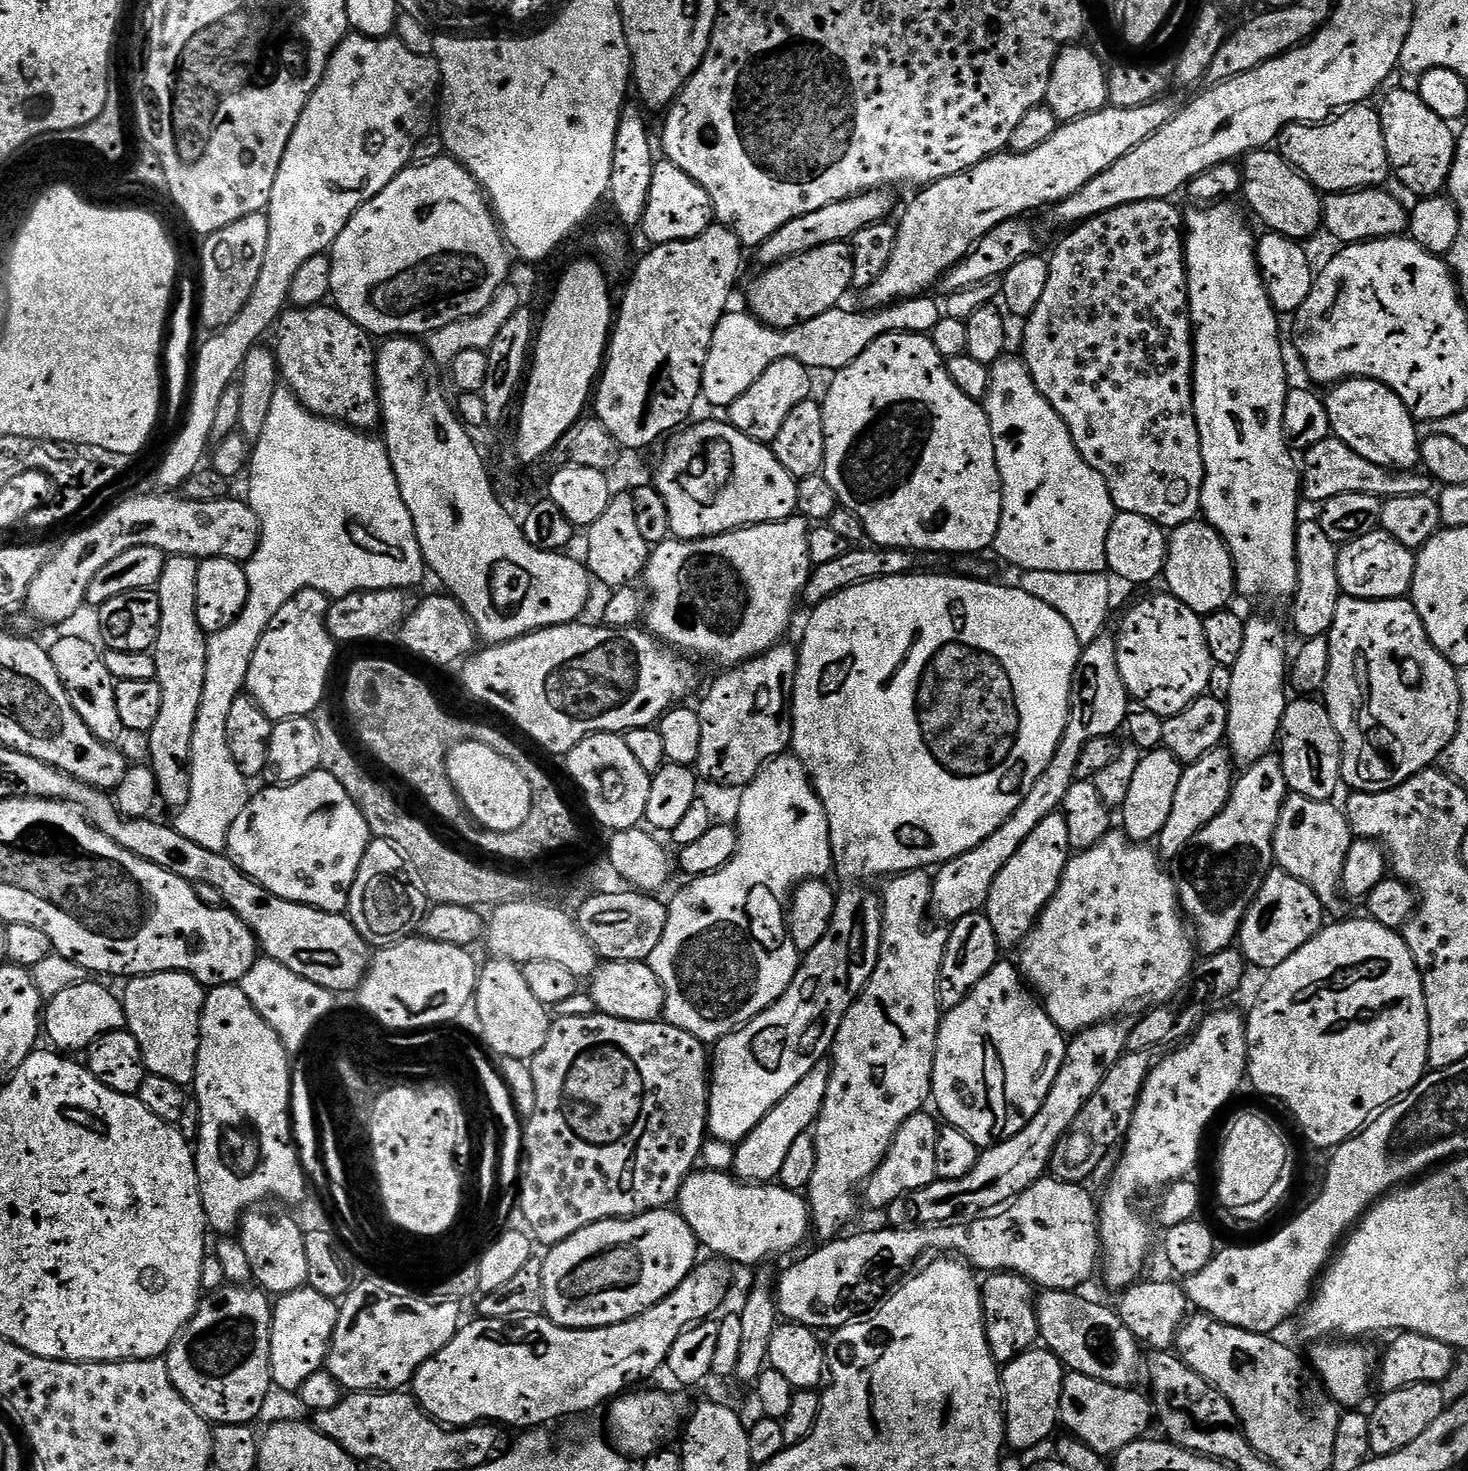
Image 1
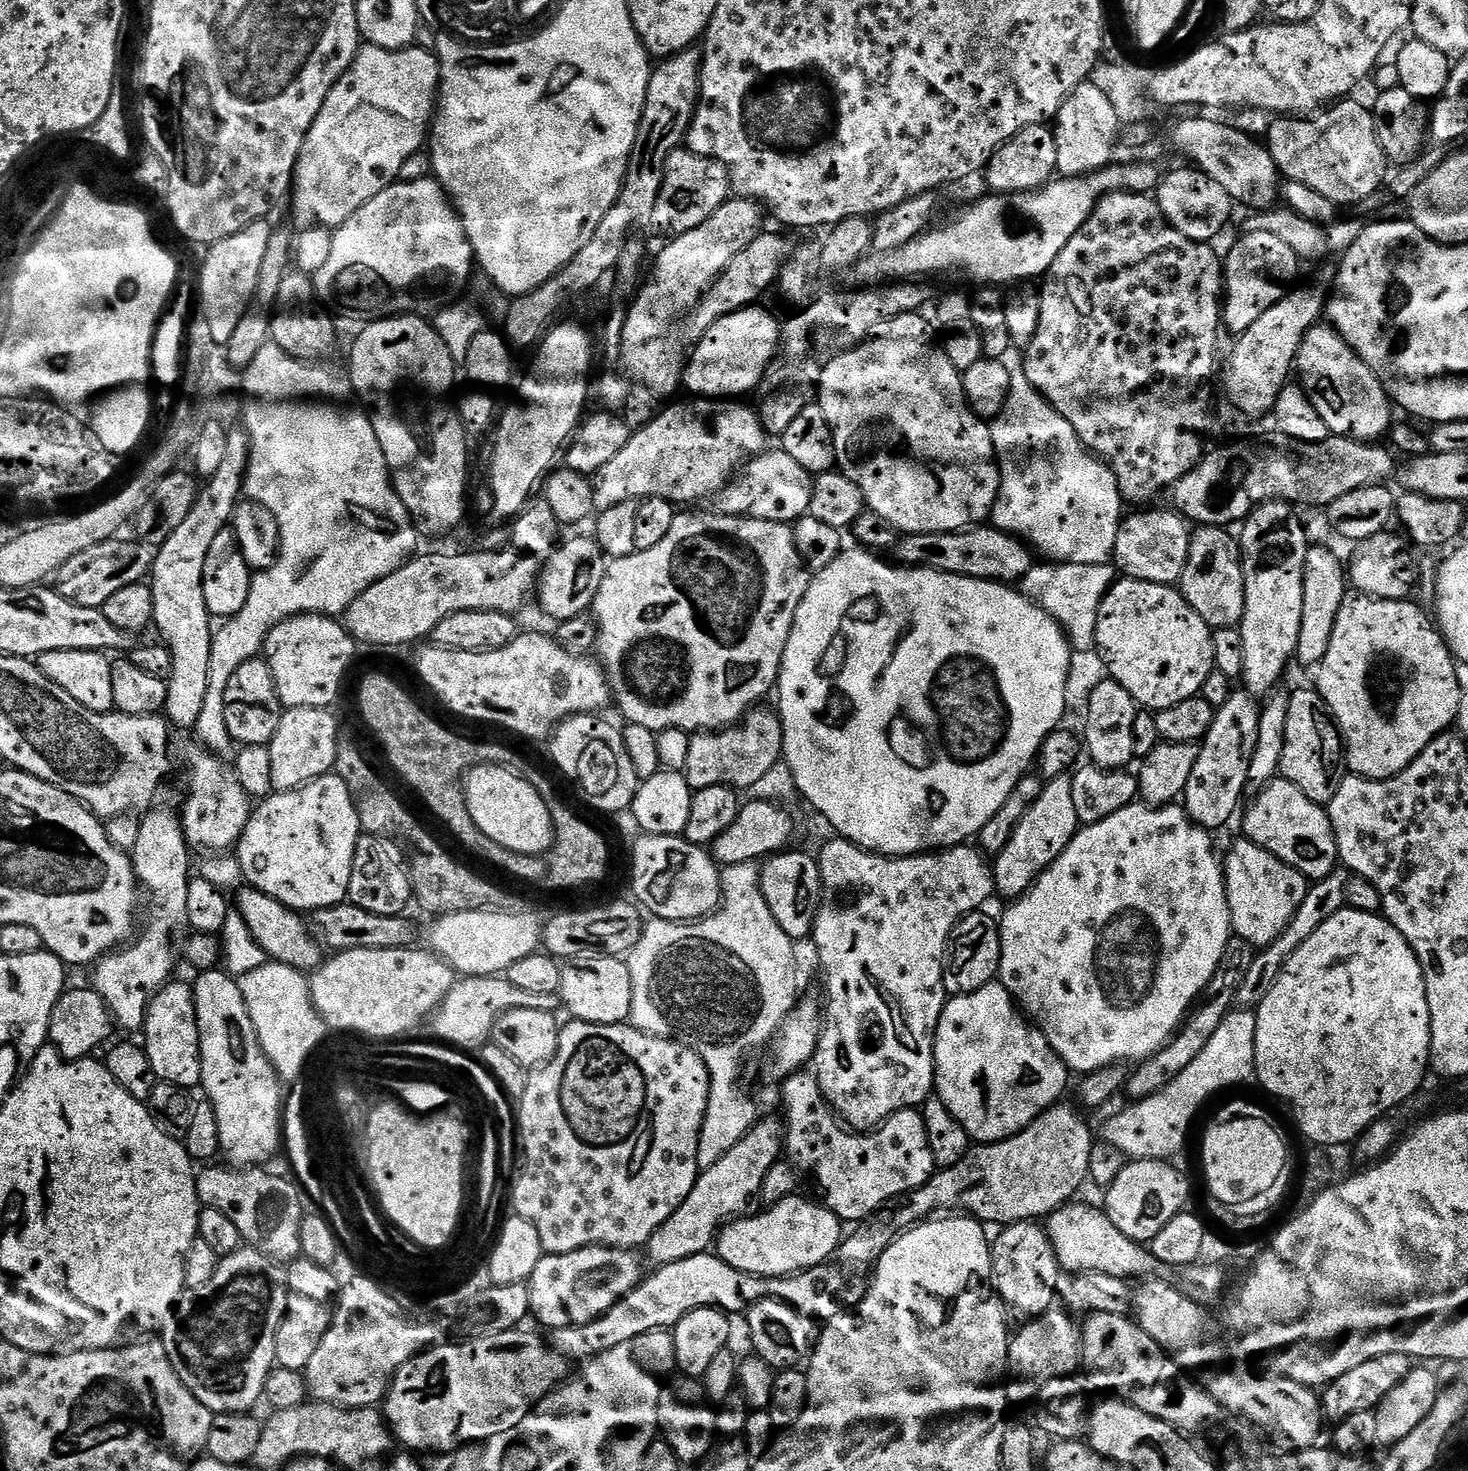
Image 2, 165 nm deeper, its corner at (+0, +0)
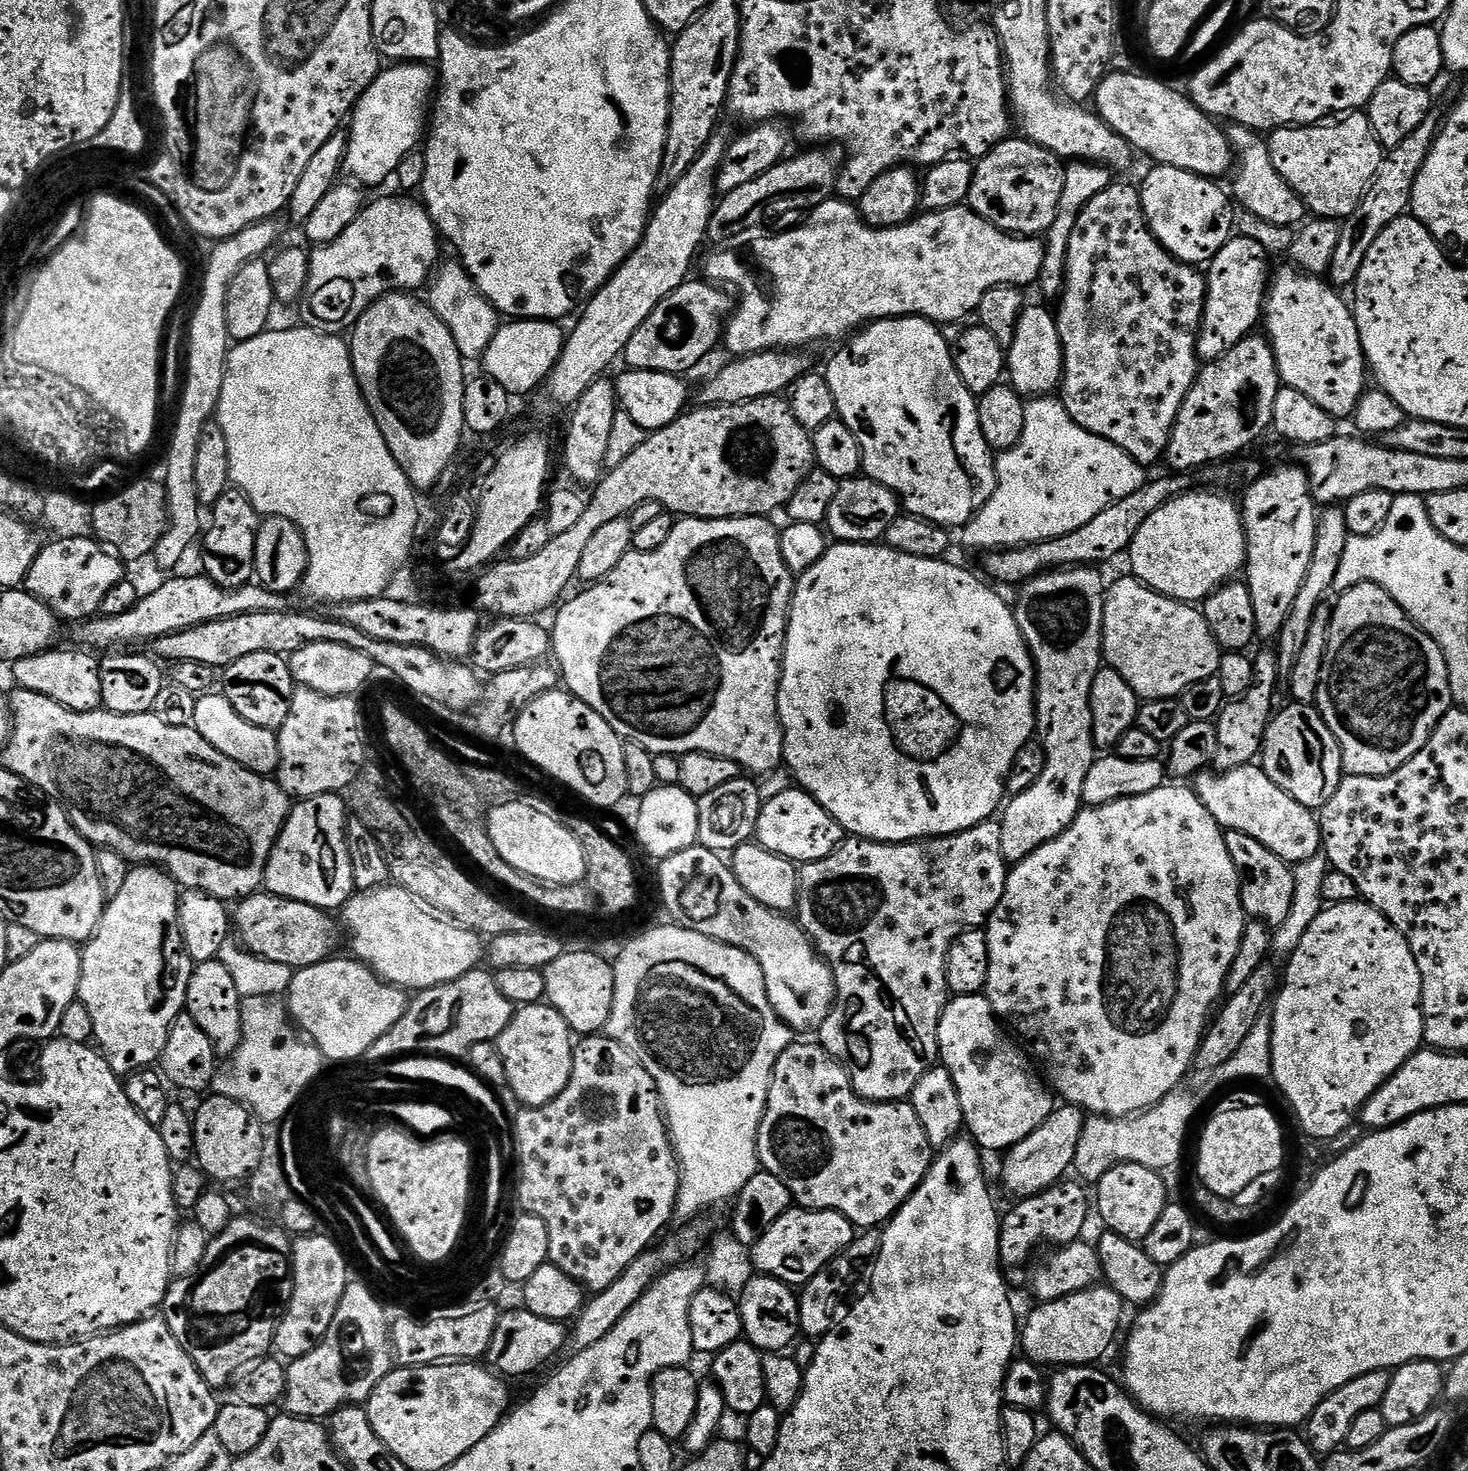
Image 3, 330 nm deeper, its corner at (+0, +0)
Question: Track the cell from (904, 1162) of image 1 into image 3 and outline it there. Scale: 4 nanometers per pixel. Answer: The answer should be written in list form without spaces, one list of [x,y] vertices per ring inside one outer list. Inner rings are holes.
[[[794,1042],[777,1058],[766,1110],[756,1137],[758,1138],[761,1169],[774,1174],[774,1178],[782,1178],[782,1182],[786,1182],[786,1190],[790,1190],[793,1201],[799,1207],[813,1208],[816,1212],[840,1212],[860,1230],[876,1230],[887,1225],[888,1221],[896,1215],[896,1211],[908,1201],[914,1194],[914,1190],[924,1181],[924,1175],[928,1173],[928,1167],[932,1165],[934,1159],[934,1149],[930,1146],[930,1142],[926,1138],[926,1130],[922,1130],[922,1122],[918,1122],[918,1114],[914,1114],[911,1103],[898,1100],[863,1100],[854,1090],[852,1079],[848,1077],[848,1072],[844,1069],[843,1064],[835,1060],[816,1042],[812,1042],[812,1044]]]

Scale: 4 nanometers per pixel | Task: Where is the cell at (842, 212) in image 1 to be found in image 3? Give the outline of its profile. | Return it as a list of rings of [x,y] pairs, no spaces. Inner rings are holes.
[[[699,279],[685,280],[682,286],[678,286],[678,290],[662,298],[662,302],[654,306],[650,318],[646,318],[646,322],[634,330],[634,338],[630,338],[624,347],[622,357],[629,369],[687,374],[715,350],[716,344],[718,348],[722,329],[734,311],[734,300],[723,287],[707,279]]]

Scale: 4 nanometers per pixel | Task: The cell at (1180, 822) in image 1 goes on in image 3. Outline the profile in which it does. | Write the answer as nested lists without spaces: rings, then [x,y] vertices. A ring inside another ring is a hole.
[[[1275,651],[1255,653],[1252,665],[1254,682],[1250,690],[1246,690],[1244,696],[1229,699],[1214,721],[1218,730],[1218,754],[1215,767],[1222,772],[1229,772],[1243,764],[1251,764],[1261,755],[1268,722],[1274,715],[1272,699],[1276,696],[1276,683],[1281,683],[1282,680]]]

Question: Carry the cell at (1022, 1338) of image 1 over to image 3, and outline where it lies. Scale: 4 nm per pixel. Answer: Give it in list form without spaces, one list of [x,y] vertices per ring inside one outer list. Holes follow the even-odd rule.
[[[1065,1178],[1058,1184],[1051,1184],[1045,1192],[1017,1199],[1013,1203],[1016,1205],[1003,1213],[1000,1222],[1001,1265],[1008,1270],[1019,1264],[1027,1265],[1043,1240],[1049,1240],[1052,1246],[1077,1243],[1088,1224],[1088,1208],[1090,1212],[1090,1192],[1083,1187],[1087,1188],[1079,1179]]]

